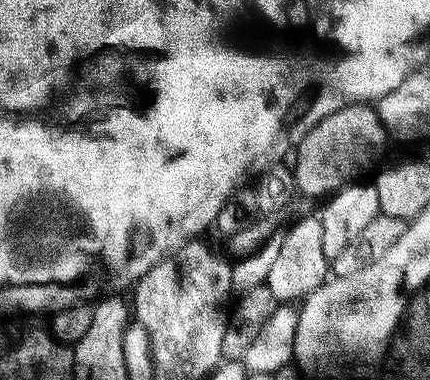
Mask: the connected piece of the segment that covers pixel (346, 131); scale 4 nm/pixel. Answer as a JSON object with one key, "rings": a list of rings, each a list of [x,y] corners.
{"rings":[[[353,103],[336,113],[328,113],[296,145],[292,166],[296,185],[301,194],[328,197],[341,191],[386,147],[388,132],[380,121],[377,110],[370,103]]]}

